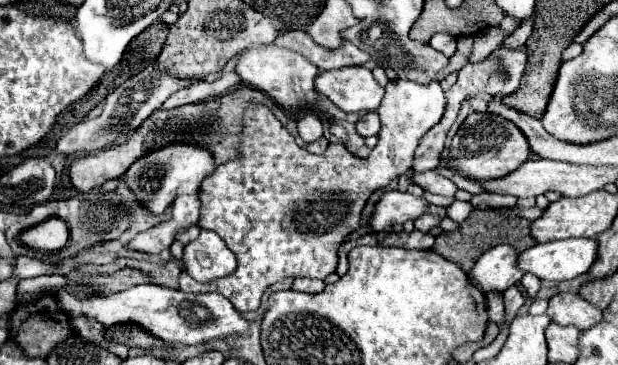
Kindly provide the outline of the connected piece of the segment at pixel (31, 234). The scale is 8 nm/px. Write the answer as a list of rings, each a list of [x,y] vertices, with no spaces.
[[[50,218],[24,230],[19,240],[28,248],[36,248],[40,252],[54,252],[54,250],[62,250],[68,238],[66,223],[59,218]]]

